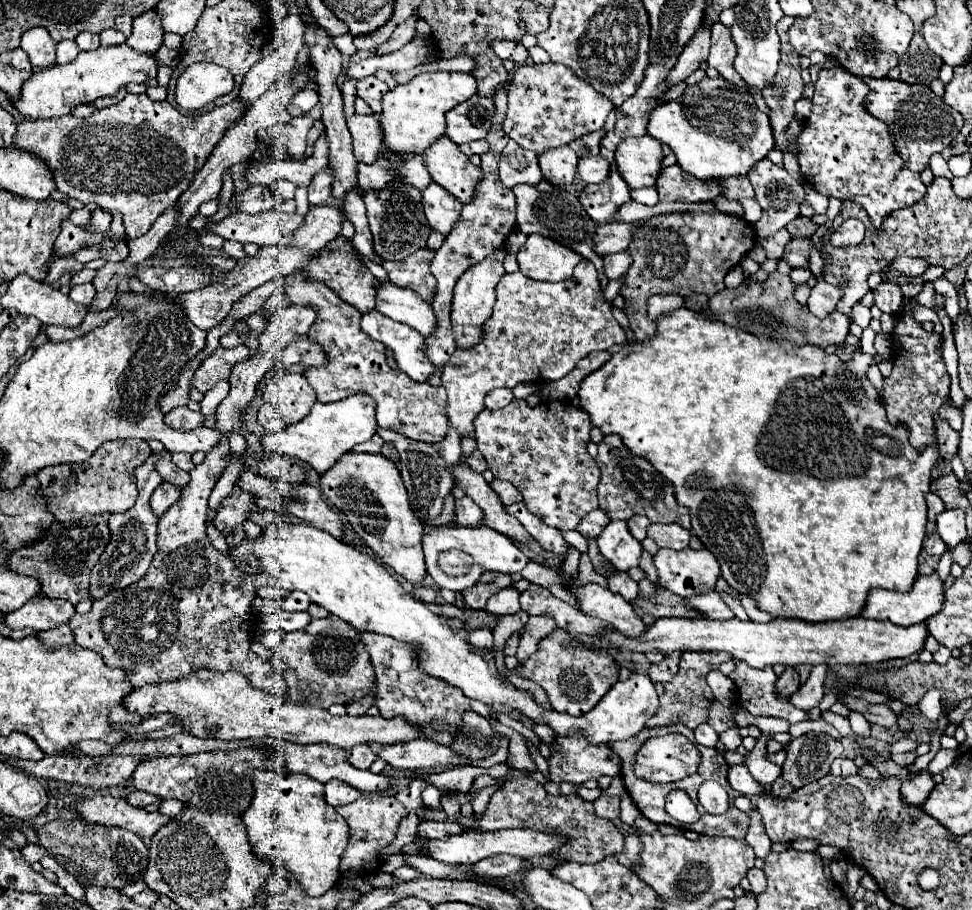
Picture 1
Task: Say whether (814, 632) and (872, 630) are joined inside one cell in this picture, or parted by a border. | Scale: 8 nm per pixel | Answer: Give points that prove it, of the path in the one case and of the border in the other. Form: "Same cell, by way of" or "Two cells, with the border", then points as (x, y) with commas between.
Same cell, by way of (843, 631)

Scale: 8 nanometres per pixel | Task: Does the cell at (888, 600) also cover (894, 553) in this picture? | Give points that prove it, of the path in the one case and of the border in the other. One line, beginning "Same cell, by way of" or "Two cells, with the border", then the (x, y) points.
Two cells, with the border (860, 615), (861, 610), (864, 610), (866, 606), (868, 593), (872, 589), (880, 588), (908, 592), (913, 588), (915, 580), (919, 575)

